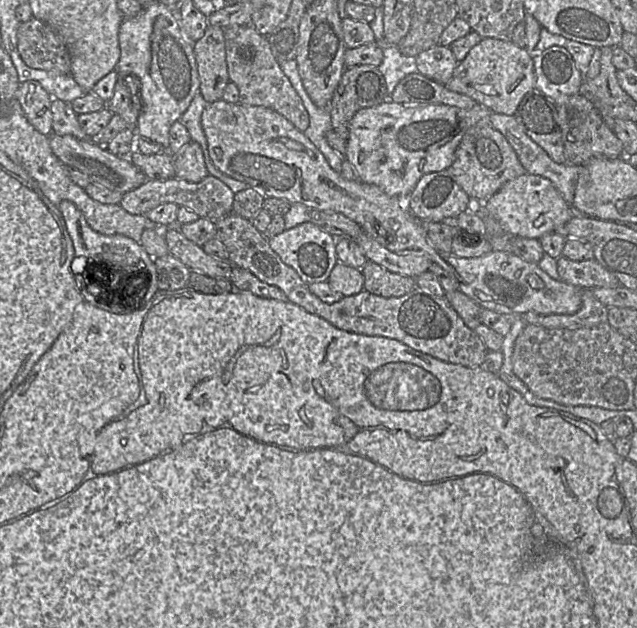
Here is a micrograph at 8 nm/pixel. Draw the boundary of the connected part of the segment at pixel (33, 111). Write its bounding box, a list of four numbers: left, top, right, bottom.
[16,80,53,136]

